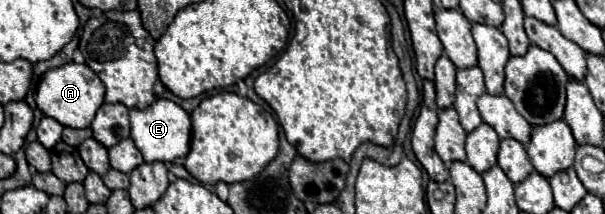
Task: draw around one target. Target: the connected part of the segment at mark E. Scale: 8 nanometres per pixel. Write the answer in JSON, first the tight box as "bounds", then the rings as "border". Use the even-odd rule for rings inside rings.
{"bounds":[131,100,191,162],"border":[[[155,100],[145,110],[131,110],[131,140],[143,154],[145,162],[175,162],[185,158],[191,142],[191,120],[189,114],[171,100]]]}

